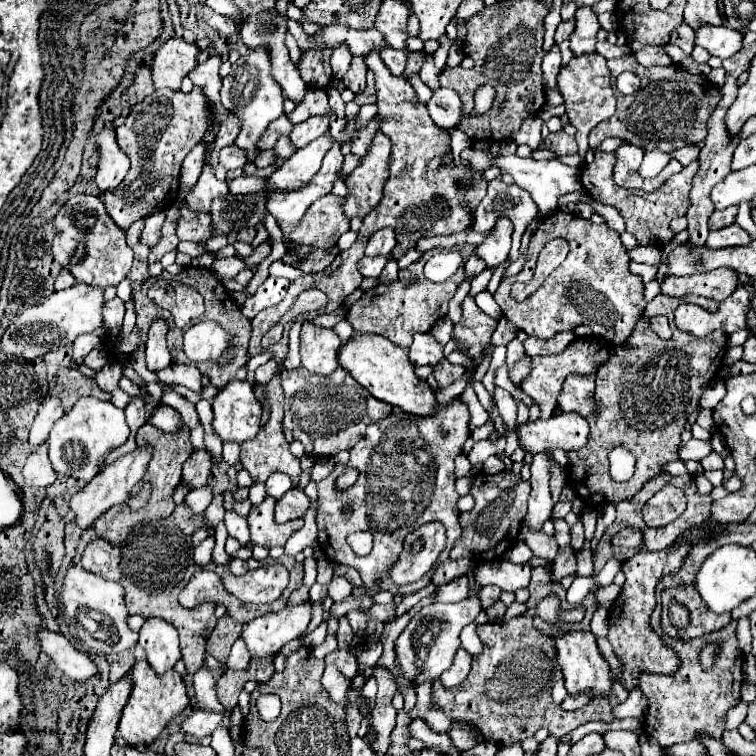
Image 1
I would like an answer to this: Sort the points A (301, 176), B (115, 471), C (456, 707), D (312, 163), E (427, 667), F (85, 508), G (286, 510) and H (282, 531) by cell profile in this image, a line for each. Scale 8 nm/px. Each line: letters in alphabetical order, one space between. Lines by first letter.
A D
B F
C
E
G
H

